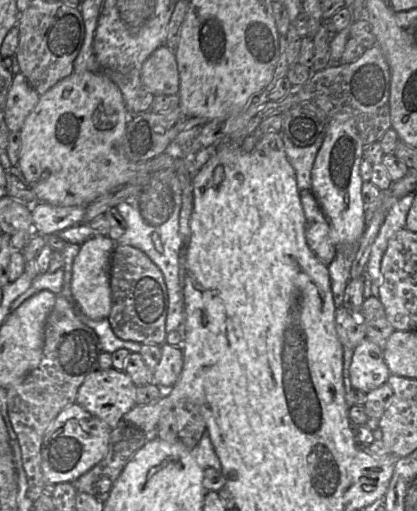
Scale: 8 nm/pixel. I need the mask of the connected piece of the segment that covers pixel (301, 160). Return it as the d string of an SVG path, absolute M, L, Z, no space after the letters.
M280 131L280 137L284 144L286 157L293 167L296 175L298 189L311 189L311 171L317 152L324 140L324 133L321 133L317 139L308 146L297 146L292 143L284 131Z

